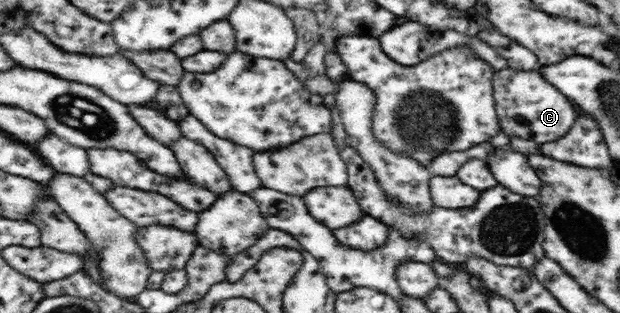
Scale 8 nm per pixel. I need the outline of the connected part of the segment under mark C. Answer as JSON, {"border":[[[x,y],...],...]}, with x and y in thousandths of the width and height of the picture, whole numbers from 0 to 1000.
{"border":[[[818,211],[810,230],[797,233],[794,268],[797,268],[800,364],[811,428],[874,460],[903,447],[923,409],[923,396],[931,390],[932,358],[923,339],[923,326],[910,300],[903,300],[887,262],[881,262],[874,236],[868,236],[865,224],[829,230]]]}

